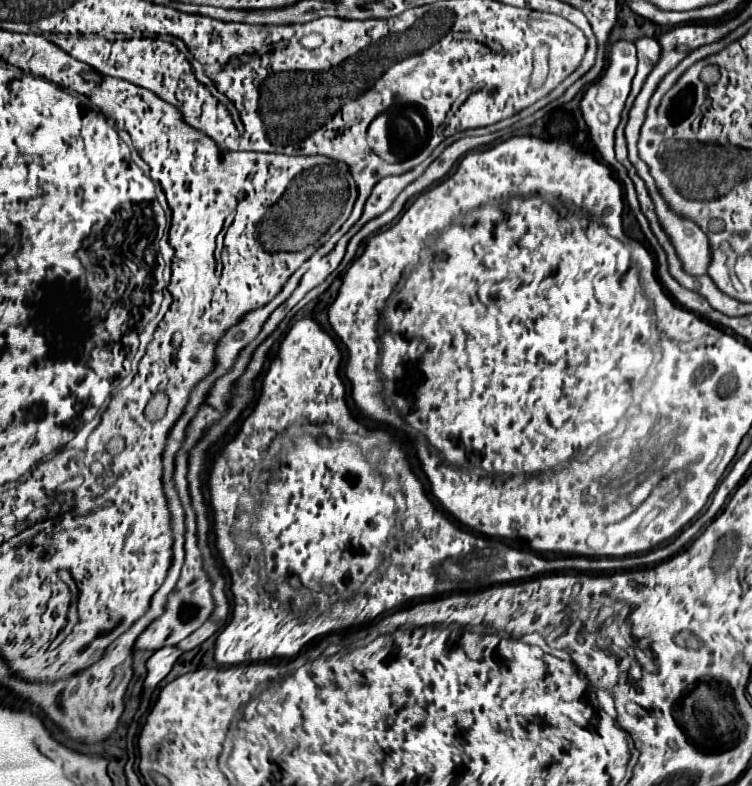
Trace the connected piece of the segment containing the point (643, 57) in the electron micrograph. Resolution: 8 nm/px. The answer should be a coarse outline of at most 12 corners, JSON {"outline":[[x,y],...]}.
{"outline":[[640,38],[638,72],[632,92],[636,100],[648,74],[660,60],[662,46],[654,38]]}

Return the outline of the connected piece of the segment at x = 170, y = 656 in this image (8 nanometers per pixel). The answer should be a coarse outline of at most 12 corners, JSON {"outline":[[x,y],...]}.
{"outline":[[160,648],[148,660],[146,690],[156,684],[172,670],[182,650]]}

